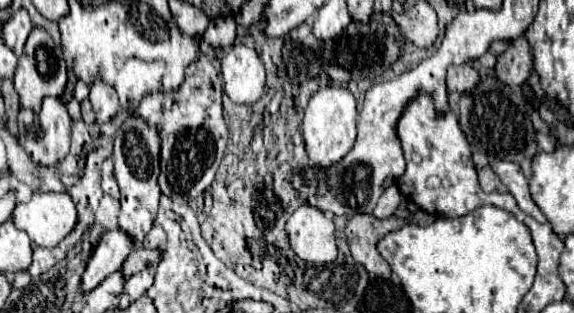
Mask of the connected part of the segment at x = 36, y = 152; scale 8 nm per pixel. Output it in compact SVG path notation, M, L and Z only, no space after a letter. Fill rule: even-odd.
M45 97L43 99L43 107L37 115L41 129L31 129L31 117L33 117L31 111L25 111L25 109L19 111L19 135L17 135L19 143L23 145L23 149L27 151L27 155L35 163L57 165L69 153L69 143L71 143L71 117L67 113L65 103L59 97Z

